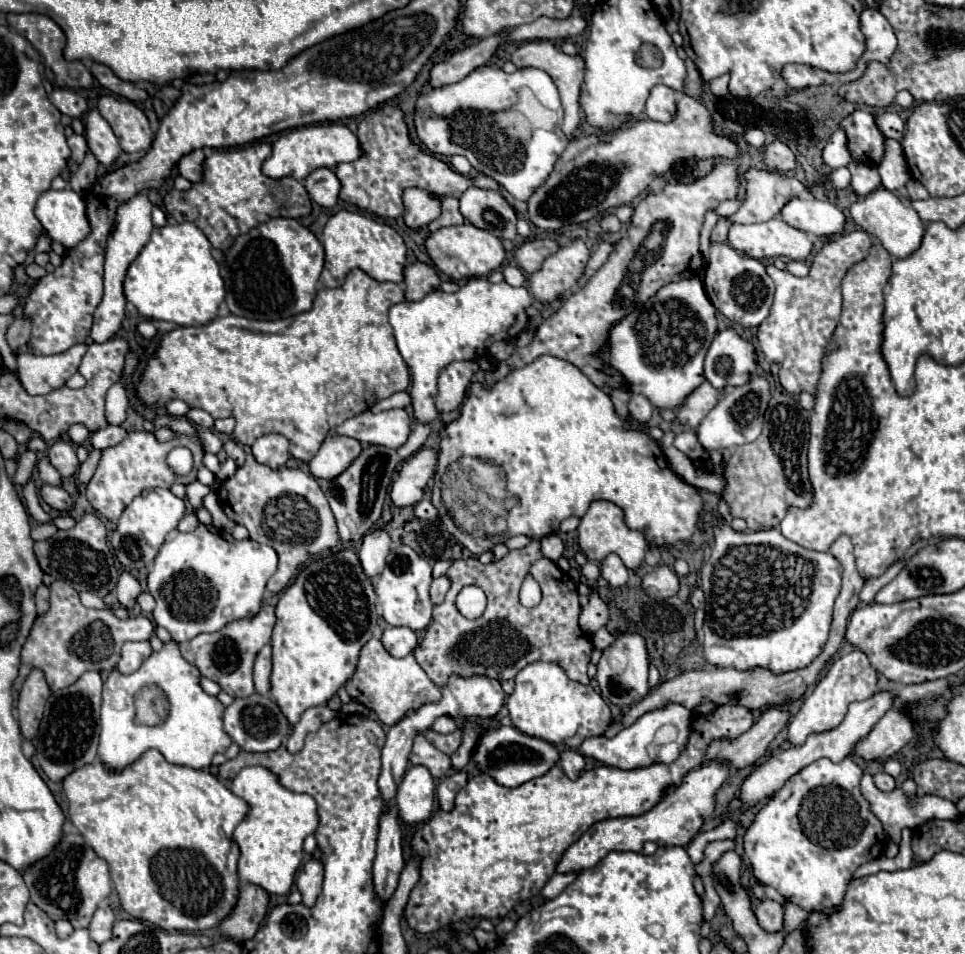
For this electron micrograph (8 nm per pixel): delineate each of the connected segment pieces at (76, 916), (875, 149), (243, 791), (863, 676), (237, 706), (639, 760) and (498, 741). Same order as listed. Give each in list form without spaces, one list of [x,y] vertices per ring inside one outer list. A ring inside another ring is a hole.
[[[64,834],[48,856],[22,870],[22,878],[30,890],[30,900],[38,908],[42,908],[52,920],[70,920],[74,928],[88,928],[94,910],[112,888],[108,864],[84,844],[80,834]]]
[[[856,110],[840,122],[840,128],[846,132],[848,150],[854,162],[868,166],[878,166],[882,162],[886,138],[880,132],[872,112]]]
[[[262,766],[240,770],[240,774],[232,780],[230,790],[248,804],[246,818],[232,834],[240,848],[238,880],[256,884],[268,894],[288,894],[294,884],[294,874],[302,862],[302,842],[318,826],[314,798],[282,788],[278,778]]]
[[[852,650],[850,654],[838,658],[830,666],[828,674],[818,682],[814,692],[804,700],[804,704],[796,712],[796,716],[790,720],[790,724],[788,724],[788,740],[794,746],[800,746],[802,742],[806,742],[806,738],[810,734],[828,732],[828,730],[836,728],[844,720],[844,716],[848,712],[848,704],[856,702],[856,700],[870,698],[876,692],[876,688],[878,688],[878,672],[870,664],[868,656],[862,650]]]
[[[252,694],[252,696],[246,696],[246,698],[236,698],[224,712],[224,730],[246,752],[276,750],[282,744],[284,736],[292,734],[292,726],[286,720],[286,716],[282,714],[280,706],[272,698],[260,696],[260,694]]]
[[[666,704],[664,708],[658,710],[650,710],[646,712],[642,718],[638,718],[638,722],[634,722],[632,726],[620,730],[614,738],[606,740],[604,736],[596,736],[596,738],[586,738],[582,742],[582,746],[578,748],[578,752],[582,756],[590,756],[596,758],[600,762],[604,762],[606,766],[614,766],[620,770],[634,770],[634,768],[646,768],[650,764],[672,764],[682,750],[688,744],[688,738],[692,734],[692,712],[688,708],[684,708],[682,704]],[[662,726],[674,726],[676,728],[676,736],[672,742],[666,744],[656,744],[656,732]]]
[[[500,726],[496,730],[488,730],[486,734],[482,734],[474,750],[474,762],[478,764],[480,772],[490,774],[498,784],[514,788],[520,786],[522,782],[528,782],[530,778],[546,774],[550,766],[558,764],[558,750],[552,744],[540,738],[526,736],[512,726]]]

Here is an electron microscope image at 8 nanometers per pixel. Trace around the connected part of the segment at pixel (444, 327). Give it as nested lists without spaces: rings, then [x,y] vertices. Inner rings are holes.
[[[474,278],[454,294],[434,290],[418,302],[400,302],[390,308],[390,324],[398,350],[412,372],[410,398],[416,422],[430,424],[438,416],[434,406],[438,372],[452,360],[476,360],[486,356],[494,340],[514,338],[526,326],[528,316],[524,310],[532,302],[534,298],[526,288],[514,288],[506,282],[490,284],[486,278]]]

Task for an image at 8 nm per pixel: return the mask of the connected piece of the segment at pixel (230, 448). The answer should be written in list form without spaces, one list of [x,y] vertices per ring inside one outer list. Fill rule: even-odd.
[[[228,440],[226,444],[224,444],[224,450],[226,450],[226,454],[238,464],[238,466],[242,466],[242,462],[244,462],[244,450],[242,450],[242,446],[240,444],[236,444],[234,440]]]

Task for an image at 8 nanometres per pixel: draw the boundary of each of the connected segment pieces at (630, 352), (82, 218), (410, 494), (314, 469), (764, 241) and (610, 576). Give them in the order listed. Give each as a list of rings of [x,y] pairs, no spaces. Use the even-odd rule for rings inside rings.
[[[694,276],[688,280],[666,284],[646,304],[642,304],[622,320],[614,322],[608,332],[608,342],[598,352],[598,358],[610,368],[618,370],[630,382],[630,388],[646,396],[656,408],[678,410],[684,400],[704,382],[704,356],[716,334],[716,328],[716,308],[706,298],[702,280]]]
[[[70,188],[46,190],[38,198],[34,212],[46,234],[64,248],[76,246],[82,238],[86,238],[86,234],[90,234],[90,224],[86,222],[86,202],[82,194]]]
[[[422,448],[414,456],[410,456],[402,464],[402,470],[398,472],[392,484],[392,490],[390,490],[392,504],[414,506],[416,502],[420,502],[424,488],[432,480],[434,470],[436,470],[436,450]]]
[[[326,434],[318,454],[310,460],[310,472],[316,478],[332,480],[336,478],[346,466],[360,454],[362,444],[356,438],[342,436],[342,434]]]
[[[780,216],[760,224],[732,224],[728,242],[738,252],[756,260],[778,256],[804,260],[812,250],[812,240],[804,232],[788,226]]]
[[[610,554],[602,560],[600,564],[602,570],[602,578],[610,584],[610,586],[624,586],[628,582],[628,570],[624,566],[624,562],[618,558],[618,554]]]

